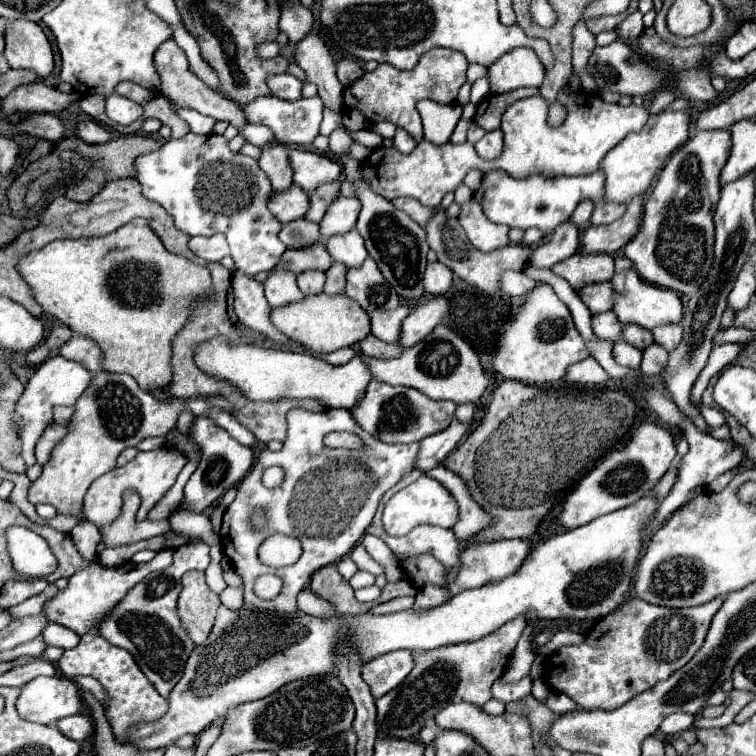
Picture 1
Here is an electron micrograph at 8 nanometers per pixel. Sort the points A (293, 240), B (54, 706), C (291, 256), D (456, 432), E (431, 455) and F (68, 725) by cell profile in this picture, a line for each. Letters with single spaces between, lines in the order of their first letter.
A
B
C
D E
F

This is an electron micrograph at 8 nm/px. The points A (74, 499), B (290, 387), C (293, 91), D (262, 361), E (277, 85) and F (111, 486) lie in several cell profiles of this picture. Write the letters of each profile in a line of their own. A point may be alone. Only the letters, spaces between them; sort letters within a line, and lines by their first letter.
A
B D
C E
F

